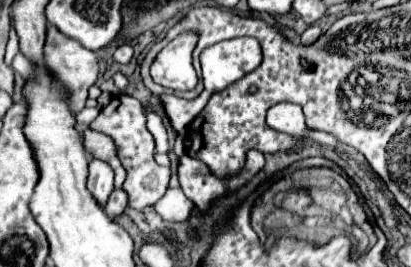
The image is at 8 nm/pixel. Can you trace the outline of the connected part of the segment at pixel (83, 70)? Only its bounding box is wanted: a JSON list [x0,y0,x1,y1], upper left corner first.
[45,26,99,112]

